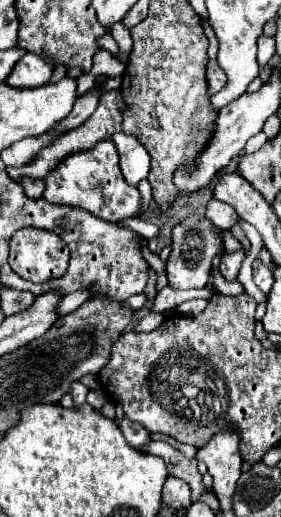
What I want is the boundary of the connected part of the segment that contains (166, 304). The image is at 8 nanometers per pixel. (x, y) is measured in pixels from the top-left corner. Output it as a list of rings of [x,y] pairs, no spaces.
[[[164,286],[154,302],[154,312],[164,312],[164,310],[174,310],[178,308],[178,304],[182,304],[184,300],[190,298],[210,298],[212,296],[212,288],[202,288],[202,290],[176,290],[172,286]]]

